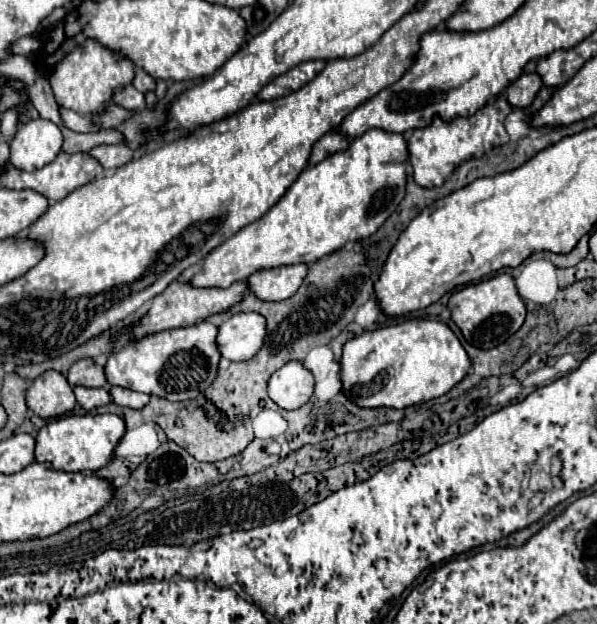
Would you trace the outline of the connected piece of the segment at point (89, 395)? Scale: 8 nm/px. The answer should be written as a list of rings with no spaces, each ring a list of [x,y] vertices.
[[[77,386],[75,396],[77,396],[79,406],[85,408],[85,410],[93,410],[97,406],[105,406],[105,404],[111,402],[111,394],[109,394],[107,388],[83,388],[83,386]]]

